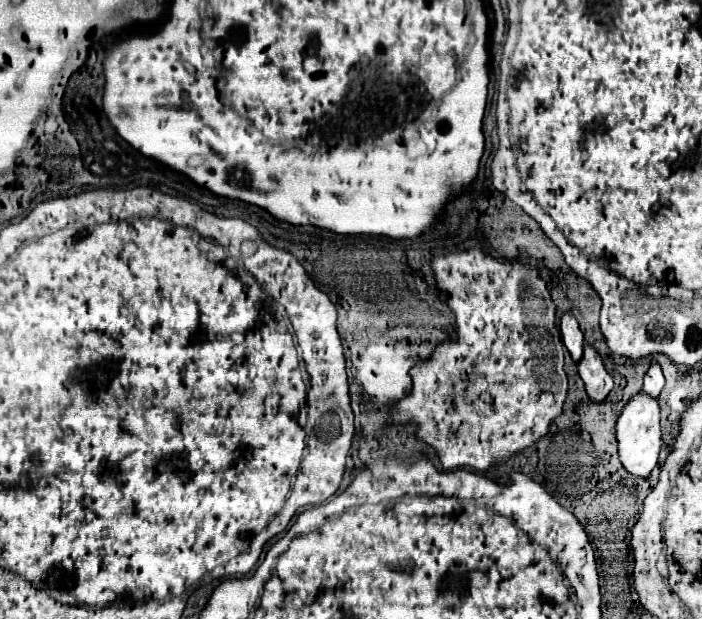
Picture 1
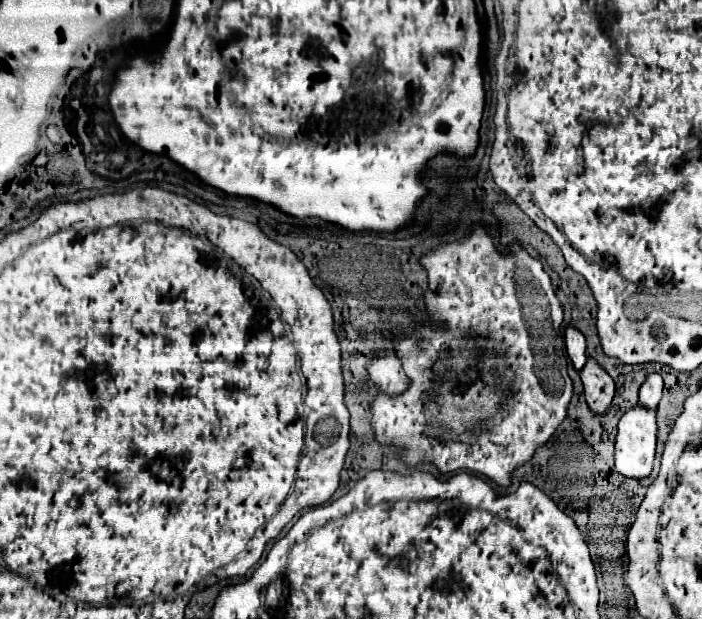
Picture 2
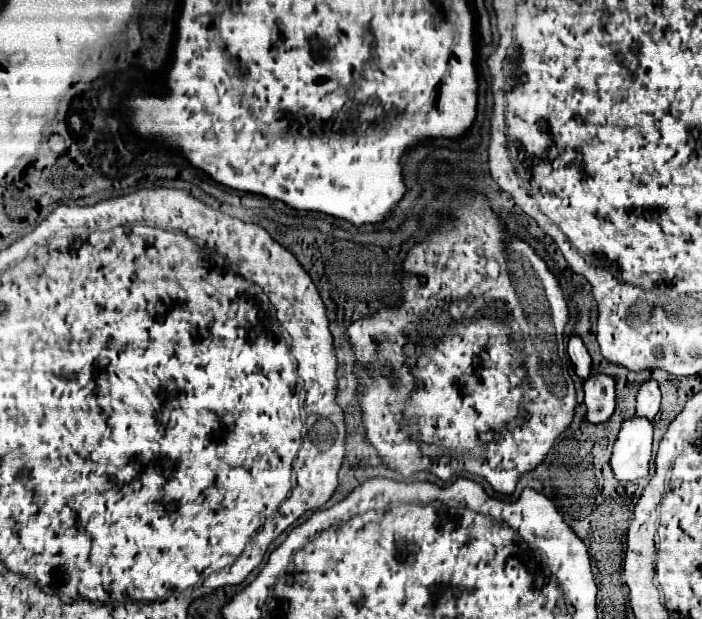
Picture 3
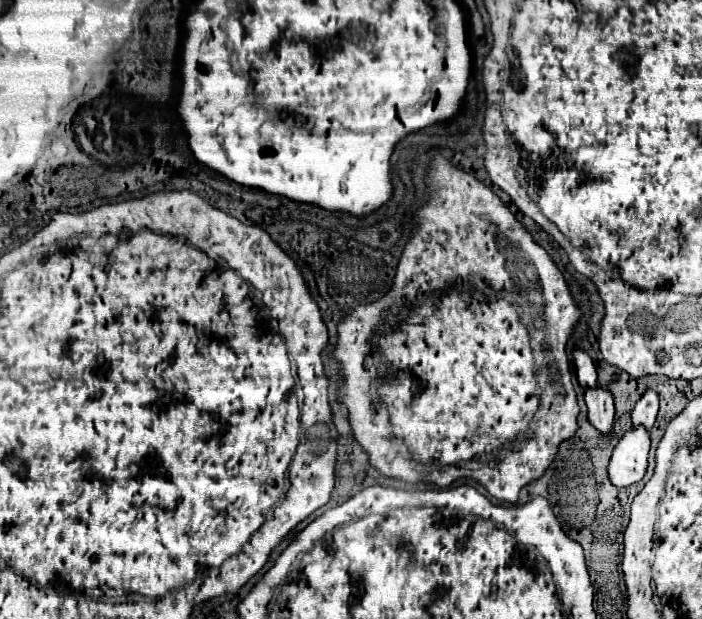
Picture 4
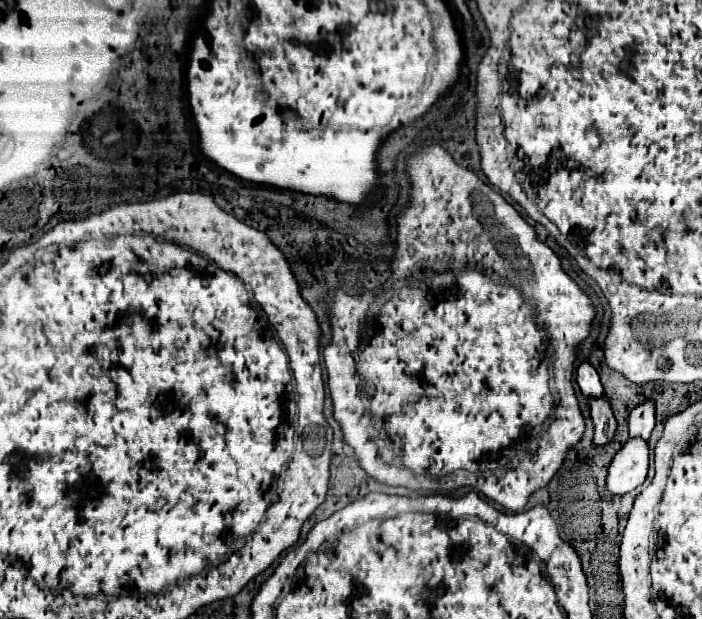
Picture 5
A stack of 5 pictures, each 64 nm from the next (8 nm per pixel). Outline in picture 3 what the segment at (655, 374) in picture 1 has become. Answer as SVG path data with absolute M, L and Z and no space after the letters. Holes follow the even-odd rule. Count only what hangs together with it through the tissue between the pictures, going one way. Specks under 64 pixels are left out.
M654 380L646 382L640 392L638 392L638 398L636 398L636 416L642 416L642 418L648 418L650 422L654 420L658 408L660 408L660 388Z

